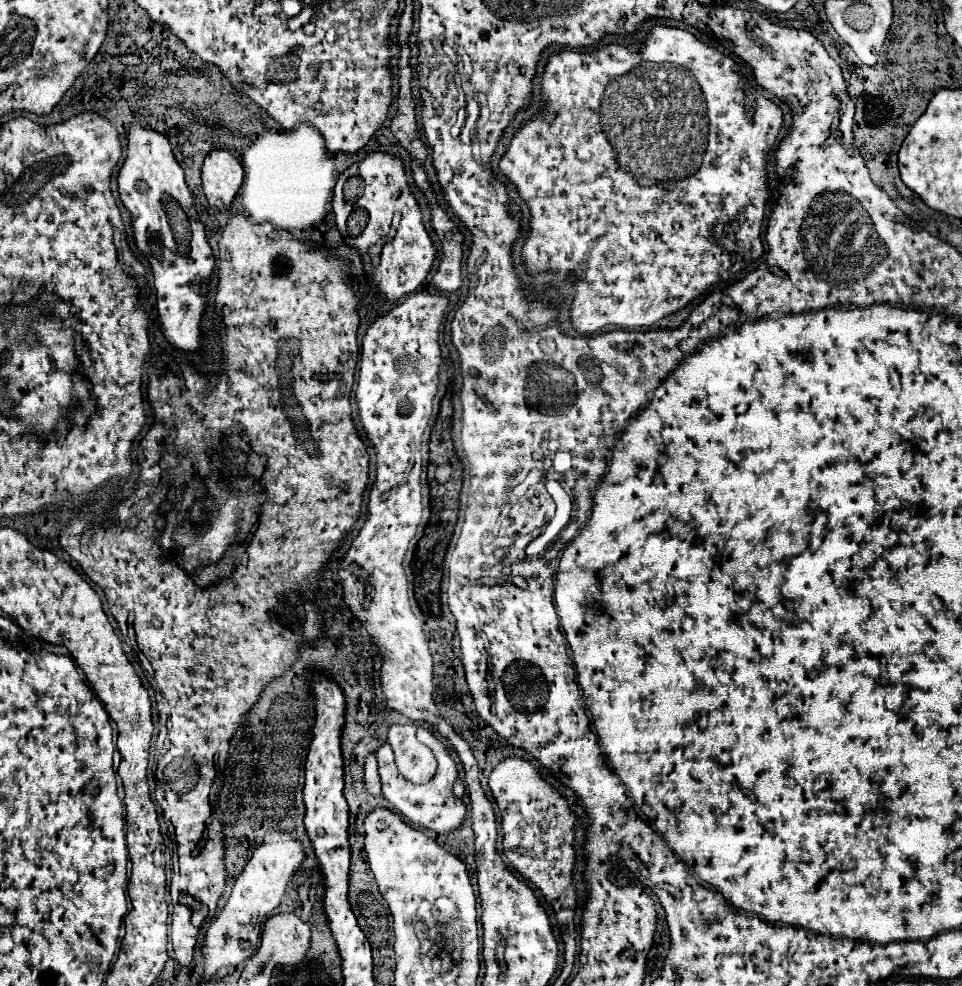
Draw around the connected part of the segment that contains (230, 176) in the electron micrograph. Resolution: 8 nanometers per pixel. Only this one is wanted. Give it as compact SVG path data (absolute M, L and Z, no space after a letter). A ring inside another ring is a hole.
M213 150L203 166L203 192L209 206L227 210L243 184L243 166L225 150Z

